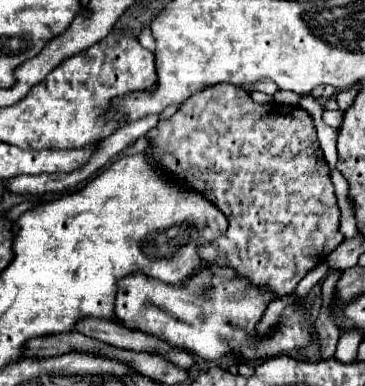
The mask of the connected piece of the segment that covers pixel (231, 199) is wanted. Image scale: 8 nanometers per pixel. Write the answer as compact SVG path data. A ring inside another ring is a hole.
M222 82L192 94L170 120L160 120L150 144L160 144L160 136L168 142L168 152L158 156L154 164L180 182L182 188L202 194L228 218L226 234L212 244L198 246L202 260L230 266L238 276L248 278L256 286L268 286L276 296L290 296L306 272L324 262L344 240L338 228L340 212L330 168L322 156L314 122L300 106L256 104L240 86Z

